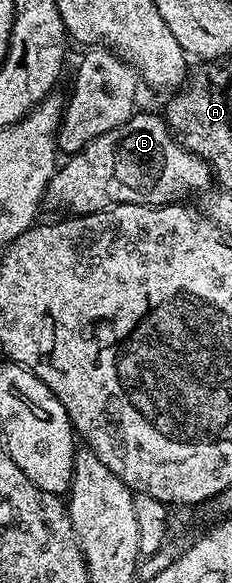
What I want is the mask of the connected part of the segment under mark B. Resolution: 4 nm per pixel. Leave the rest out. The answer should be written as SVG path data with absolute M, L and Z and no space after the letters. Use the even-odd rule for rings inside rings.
M132 114L130 120L113 128L113 132L105 132L105 136L97 136L81 152L70 155L67 163L60 165L55 175L49 180L45 195L46 205L55 210L67 210L68 215L82 216L98 210L107 210L111 206L121 204L141 204L142 206L169 206L182 203L190 194L202 195L213 186L211 165L203 158L198 158L177 141L171 133L170 126L162 117L155 114Z

